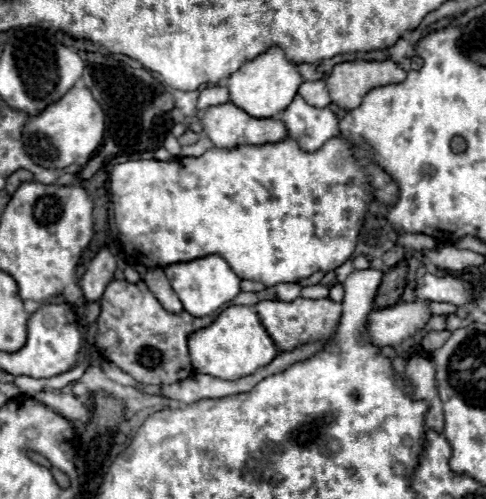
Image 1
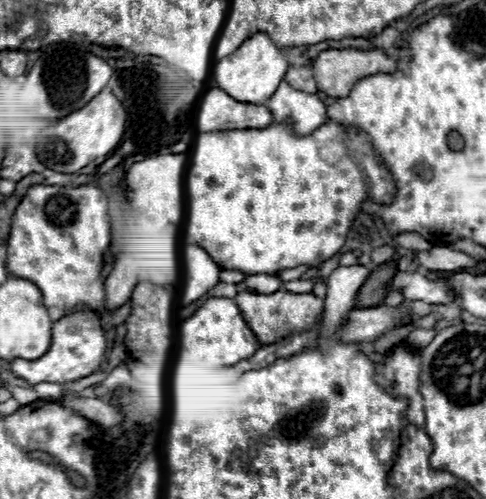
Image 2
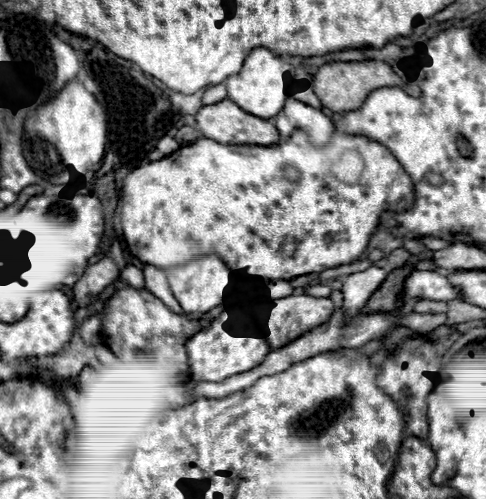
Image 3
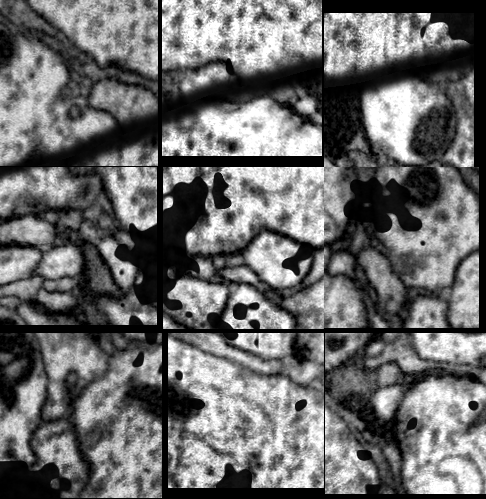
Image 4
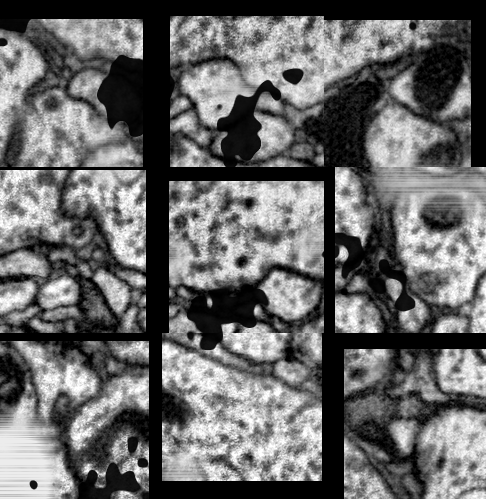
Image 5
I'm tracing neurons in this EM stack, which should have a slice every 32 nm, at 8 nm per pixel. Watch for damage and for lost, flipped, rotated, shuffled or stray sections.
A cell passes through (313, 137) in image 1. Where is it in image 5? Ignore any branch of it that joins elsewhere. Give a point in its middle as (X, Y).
(187, 124)

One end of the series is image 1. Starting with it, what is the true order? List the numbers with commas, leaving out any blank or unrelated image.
1, 2, 3, 4, 5

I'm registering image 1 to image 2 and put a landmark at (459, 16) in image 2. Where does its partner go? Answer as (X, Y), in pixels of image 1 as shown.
(468, 23)

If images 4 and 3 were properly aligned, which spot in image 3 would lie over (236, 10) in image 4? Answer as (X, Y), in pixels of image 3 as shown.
(242, 1)

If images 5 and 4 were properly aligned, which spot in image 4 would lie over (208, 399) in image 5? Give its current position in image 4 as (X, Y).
(213, 393)

